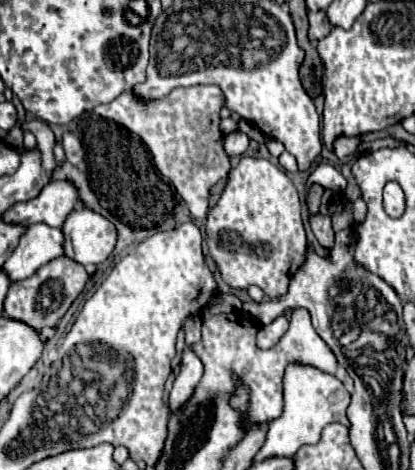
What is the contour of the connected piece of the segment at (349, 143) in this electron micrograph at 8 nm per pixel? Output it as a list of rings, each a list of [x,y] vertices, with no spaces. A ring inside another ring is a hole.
[[[343,137],[343,141],[339,141],[339,145],[335,145],[335,155],[339,159],[345,159],[357,151],[359,143],[361,143],[359,137]]]

